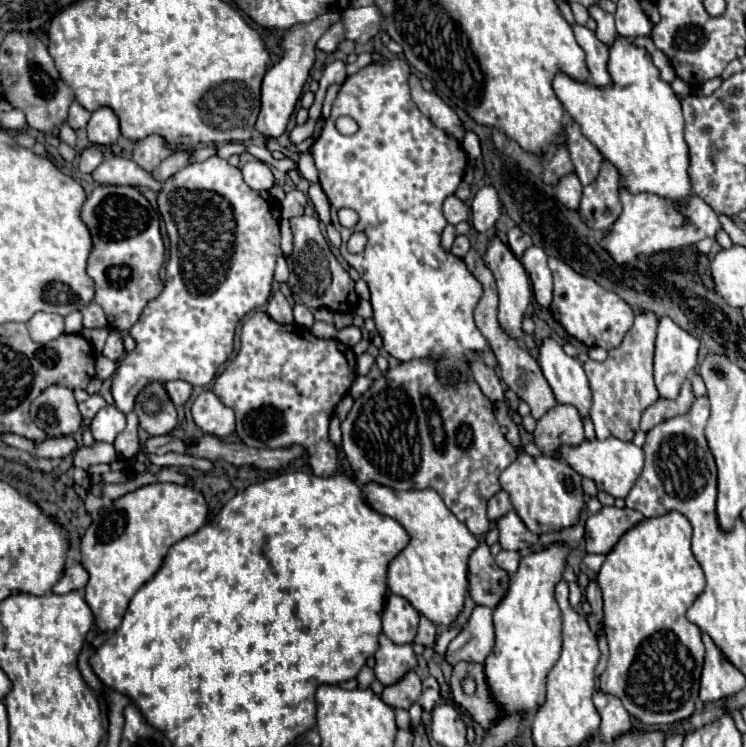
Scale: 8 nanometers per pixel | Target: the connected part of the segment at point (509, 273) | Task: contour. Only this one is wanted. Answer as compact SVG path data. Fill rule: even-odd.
M496 235L490 239L490 243L488 243L488 247L486 247L482 259L484 259L484 265L492 271L494 279L496 279L496 289L498 289L498 297L500 297L500 307L498 307L498 321L500 321L500 325L502 325L510 335L514 335L516 339L524 341L528 349L536 347L534 337L532 337L532 335L524 335L522 329L520 329L524 311L526 311L526 307L528 307L530 301L532 301L530 279L528 279L528 273L524 271L522 263L512 255L510 247L508 247L506 243L502 243L500 237L496 237Z

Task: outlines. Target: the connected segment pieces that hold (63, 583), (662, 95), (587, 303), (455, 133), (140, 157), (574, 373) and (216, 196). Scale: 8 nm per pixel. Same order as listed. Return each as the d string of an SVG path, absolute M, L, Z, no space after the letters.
M76 563L76 565L70 565L70 567L64 569L62 577L60 577L58 583L52 587L52 591L58 593L58 595L68 593L68 591L74 591L74 589L80 591L80 589L84 589L86 581L88 581L88 571L86 571L80 563Z
M616 35L608 51L609 85L596 87L588 81L566 79L570 75L560 73L552 82L556 96L604 159L618 167L622 183L630 193L656 193L680 205L690 195L688 145L684 141L680 101L674 91L670 99L670 85L660 79L660 71L644 47L634 45L634 41L624 35Z
M550 257L548 267L554 275L552 313L556 317L560 315L562 327L574 339L578 339L588 347L614 349L616 345L620 345L622 337L626 335L626 331L632 327L634 321L632 307L628 307L628 303L624 303L624 299L620 299L620 295L616 295L614 291L604 291L604 287L600 287L594 279L588 279L572 271L572 267L568 267L562 259Z
M414 73L410 75L408 83L410 83L410 89L412 89L412 93L414 93L412 99L414 99L416 107L418 107L426 117L430 117L436 127L444 129L450 137L454 137L454 139L460 141L460 139L464 137L464 127L462 127L458 115L456 115L434 91L424 91L422 85L420 85L420 79L418 79Z
M150 135L142 141L136 143L134 147L134 153L132 153L132 159L148 173L152 173L168 155L172 155L174 149L170 145L164 143L162 137L158 135Z
M552 337L542 339L536 359L548 385L554 391L556 401L574 405L580 415L586 417L590 413L592 393L582 363L576 357L566 355L562 345L558 345Z
M214 155L214 157L208 157L206 161L192 163L192 165L184 167L184 169L180 169L178 173L174 173L170 177L170 181L174 185L166 185L166 181L164 181L164 185L160 189L160 195L158 195L158 209L160 209L160 215L162 215L162 219L166 223L166 231L168 231L168 237L170 237L170 259L168 259L168 265L166 265L166 285L164 285L164 291L144 307L138 323L130 329L130 335L136 339L136 349L122 359L122 363L120 363L120 367L118 367L116 375L114 375L112 397L116 401L116 407L122 413L128 413L132 409L134 397L148 383L154 383L154 381L168 383L172 379L182 379L182 381L192 383L192 385L206 385L206 383L210 383L214 379L214 375L216 375L216 369L232 355L232 349L234 349L234 345L232 345L234 343L234 331L236 331L238 321L248 311L252 311L252 309L256 309L256 307L260 307L262 303L268 301L268 297L272 293L276 257L280 255L280 219L278 219L278 205L274 205L274 199L270 195L266 197L266 195L250 189L242 181L242 173L240 173L238 167L232 167L228 161L224 161L218 155Z

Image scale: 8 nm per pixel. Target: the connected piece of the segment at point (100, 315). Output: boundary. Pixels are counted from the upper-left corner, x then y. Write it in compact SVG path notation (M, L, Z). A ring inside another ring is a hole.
M90 303L88 307L82 309L82 315L84 315L84 327L106 327L106 317L104 317L104 311L100 305L96 303Z

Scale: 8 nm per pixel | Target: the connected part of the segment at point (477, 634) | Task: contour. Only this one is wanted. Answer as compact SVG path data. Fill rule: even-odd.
M476 605L472 617L468 619L468 625L450 641L446 651L446 661L450 665L462 659L484 663L492 647L494 647L492 609L484 605Z

